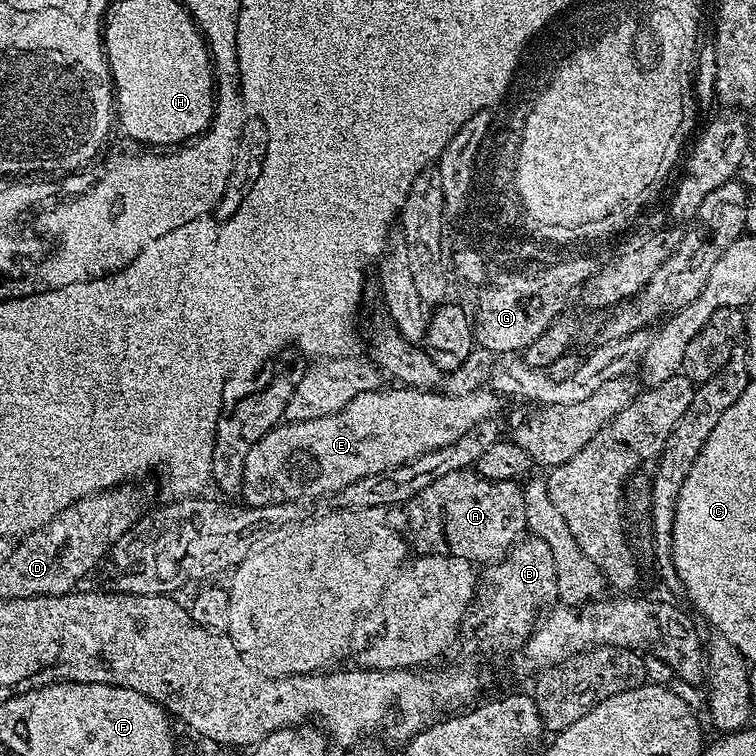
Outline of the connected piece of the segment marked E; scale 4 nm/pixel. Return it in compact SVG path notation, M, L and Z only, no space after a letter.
M407 386L381 387L375 392L358 394L344 409L326 417L309 421L281 422L255 444L246 454L244 484L239 495L250 508L261 508L271 504L294 504L319 501L326 496L341 492L350 482L358 482L370 474L385 472L403 464L414 462L422 454L430 454L450 442L458 442L476 424L491 421L500 408L501 397L491 390L481 390L466 397L454 397L436 390L409 388Z

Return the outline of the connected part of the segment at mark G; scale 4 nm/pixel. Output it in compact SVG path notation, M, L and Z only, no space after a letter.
M588 259L559 261L545 268L536 268L527 276L524 272L508 272L483 289L474 312L475 343L493 354L523 353L539 335L555 323L572 295L579 293L592 277L594 264Z

